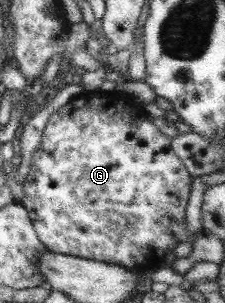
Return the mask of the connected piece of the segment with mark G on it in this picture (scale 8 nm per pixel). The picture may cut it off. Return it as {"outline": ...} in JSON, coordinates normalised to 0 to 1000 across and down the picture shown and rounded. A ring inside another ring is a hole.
{"outline":[[[476,304],[440,330],[413,310],[342,317],[218,380],[173,482],[138,508],[89,673],[120,693],[147,759],[209,828],[564,888],[658,878],[671,891],[796,799],[862,782],[822,756],[818,723],[853,584],[751,488],[751,452],[680,413],[653,376],[529,376],[493,383],[493,396],[413,396],[431,343],[458,350],[458,370],[484,363],[489,310]]]}

